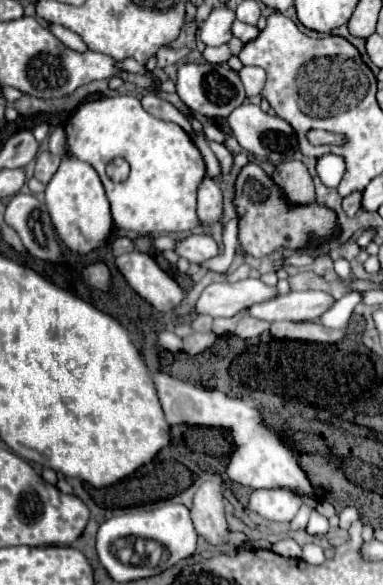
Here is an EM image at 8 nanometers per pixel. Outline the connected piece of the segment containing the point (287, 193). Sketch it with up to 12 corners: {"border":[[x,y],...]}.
{"border":[[300,161],[278,163],[272,181],[290,207],[316,203],[312,177]]}

